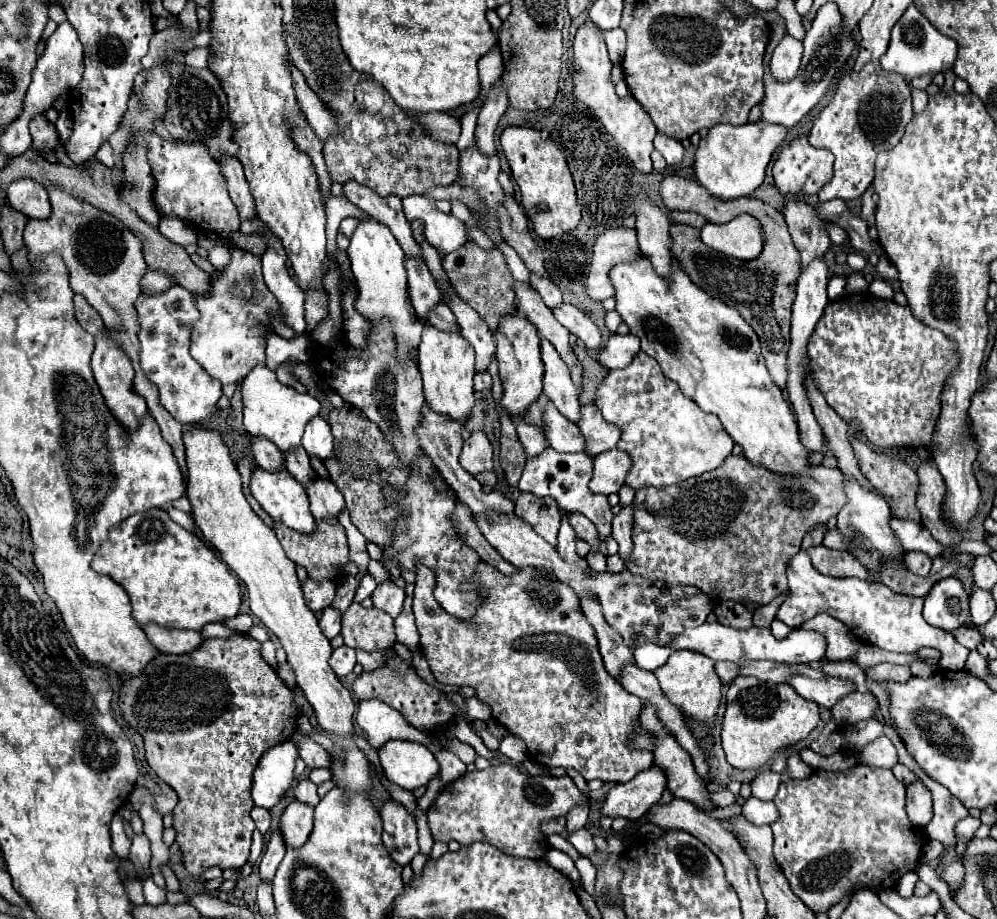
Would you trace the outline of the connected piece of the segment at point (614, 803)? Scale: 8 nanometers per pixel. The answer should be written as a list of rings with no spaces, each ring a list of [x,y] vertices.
[[[652,764],[650,768],[638,772],[636,778],[624,784],[616,784],[602,806],[602,816],[612,818],[642,818],[660,798],[666,788],[666,774],[660,766]]]

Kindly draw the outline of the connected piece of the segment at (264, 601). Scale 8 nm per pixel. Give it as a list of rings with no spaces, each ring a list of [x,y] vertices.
[[[190,426],[190,430],[184,432],[184,444],[186,466],[190,472],[186,494],[192,504],[192,518],[196,526],[202,530],[204,538],[220,552],[220,558],[228,564],[228,568],[246,584],[252,614],[258,616],[262,624],[280,638],[288,654],[288,662],[296,672],[296,684],[302,688],[306,700],[312,704],[320,728],[326,730],[330,740],[346,750],[344,760],[332,758],[332,780],[348,794],[356,792],[366,796],[372,788],[372,778],[366,756],[352,740],[352,716],[356,712],[356,704],[350,692],[338,682],[332,668],[328,670],[332,646],[328,638],[324,638],[316,616],[304,602],[300,580],[296,576],[296,564],[286,558],[274,530],[268,528],[252,512],[242,492],[238,468],[234,466],[234,460],[230,458],[228,446],[222,442],[220,432]]]

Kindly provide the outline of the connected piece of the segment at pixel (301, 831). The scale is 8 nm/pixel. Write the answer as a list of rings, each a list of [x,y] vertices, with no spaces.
[[[298,800],[290,802],[284,814],[280,816],[280,832],[284,836],[286,848],[300,848],[308,840],[314,824],[314,808],[300,804]]]

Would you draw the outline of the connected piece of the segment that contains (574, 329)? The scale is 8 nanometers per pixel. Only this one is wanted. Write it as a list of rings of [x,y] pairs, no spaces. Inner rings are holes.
[[[562,304],[560,308],[554,308],[552,312],[564,328],[568,328],[580,342],[584,342],[584,346],[588,350],[602,348],[602,334],[598,330],[598,326],[588,318],[588,314],[584,314],[582,310],[578,310],[572,304]]]

